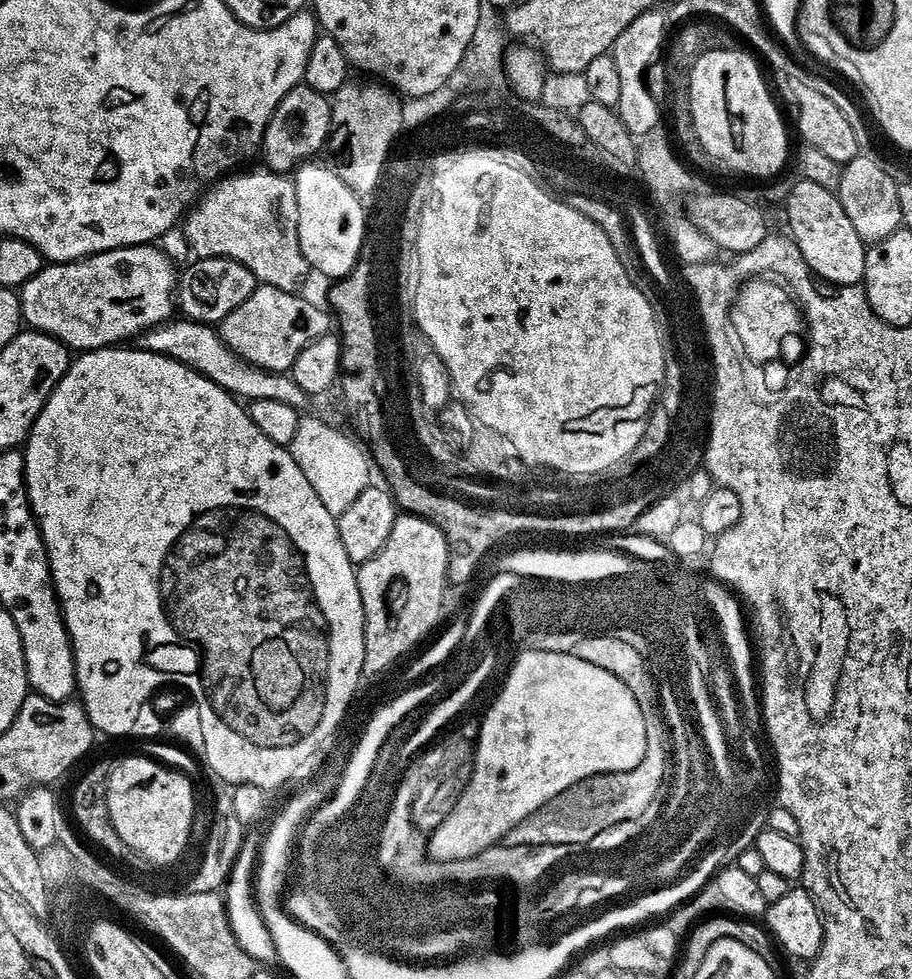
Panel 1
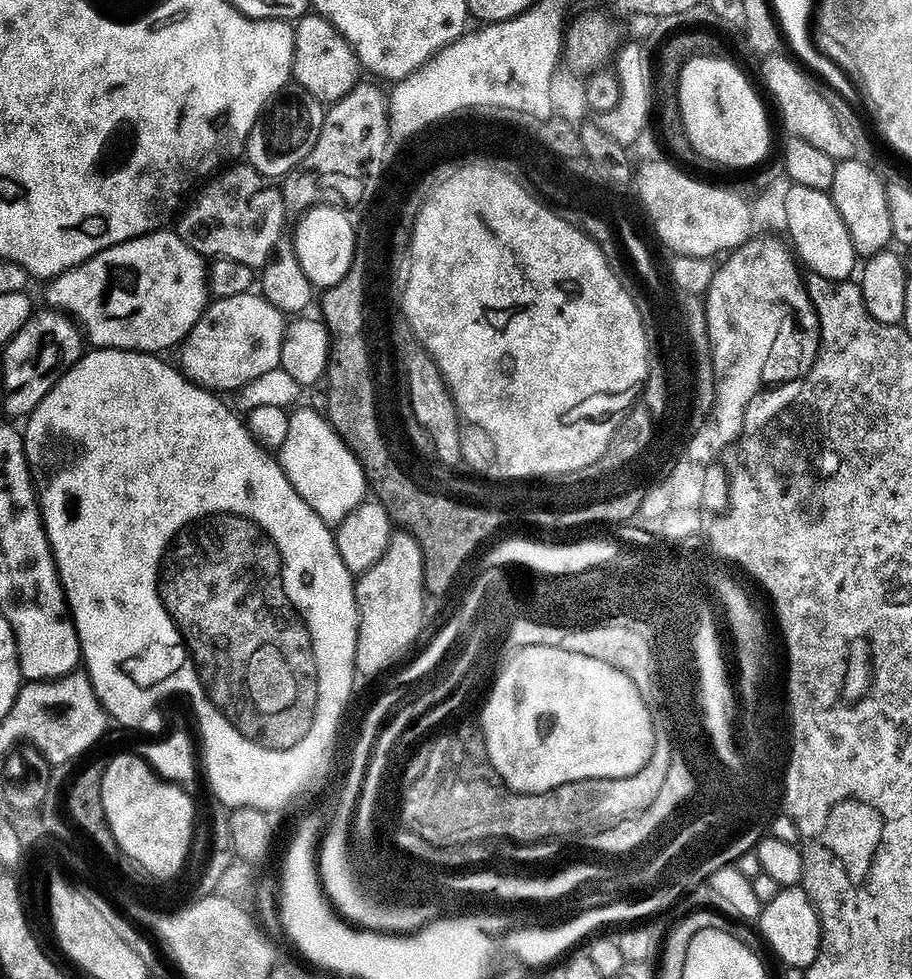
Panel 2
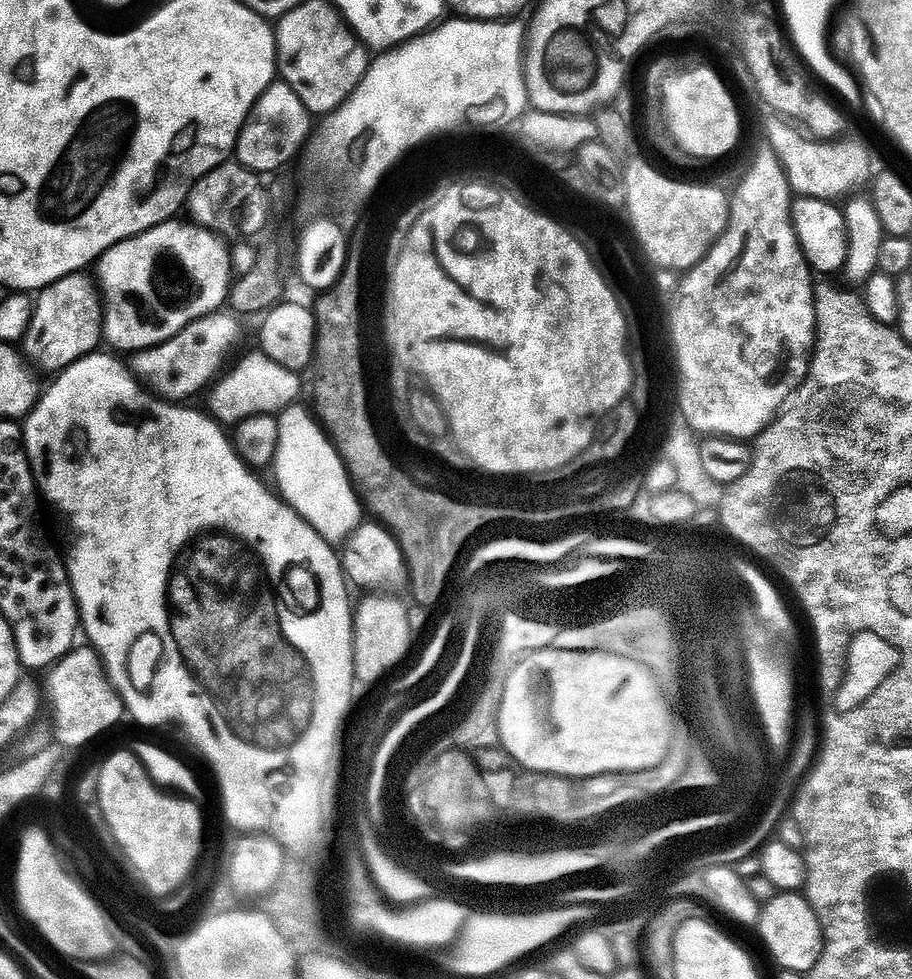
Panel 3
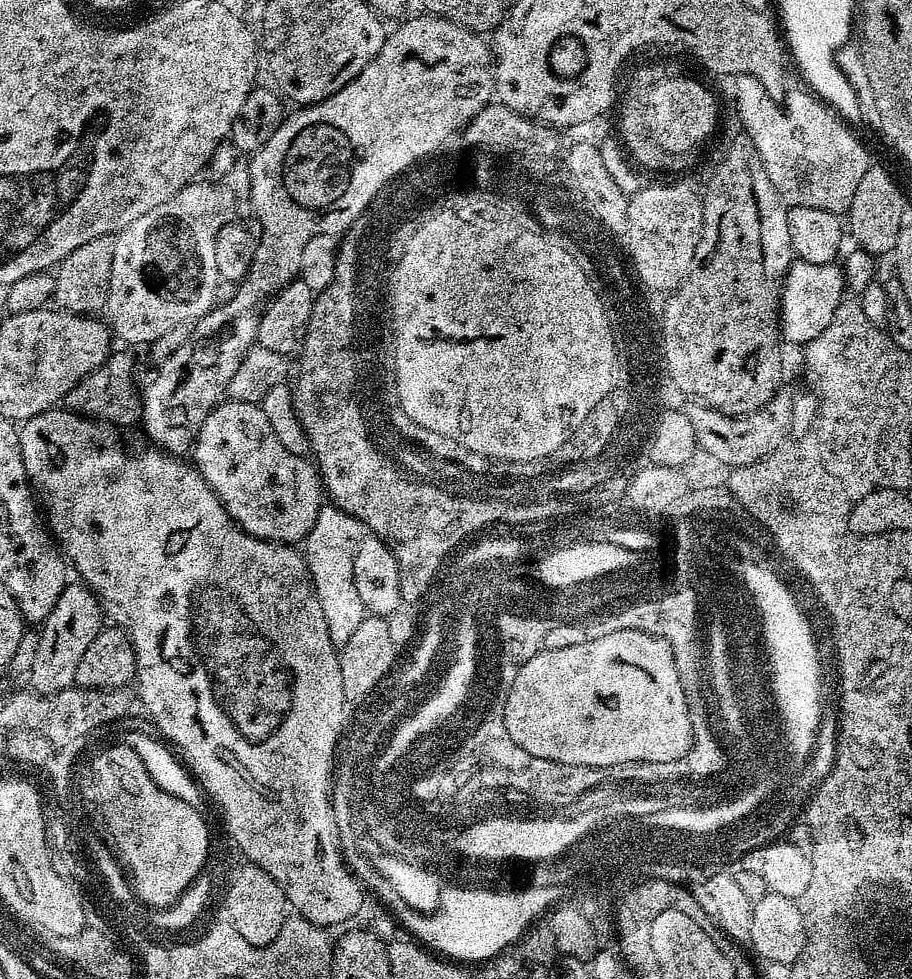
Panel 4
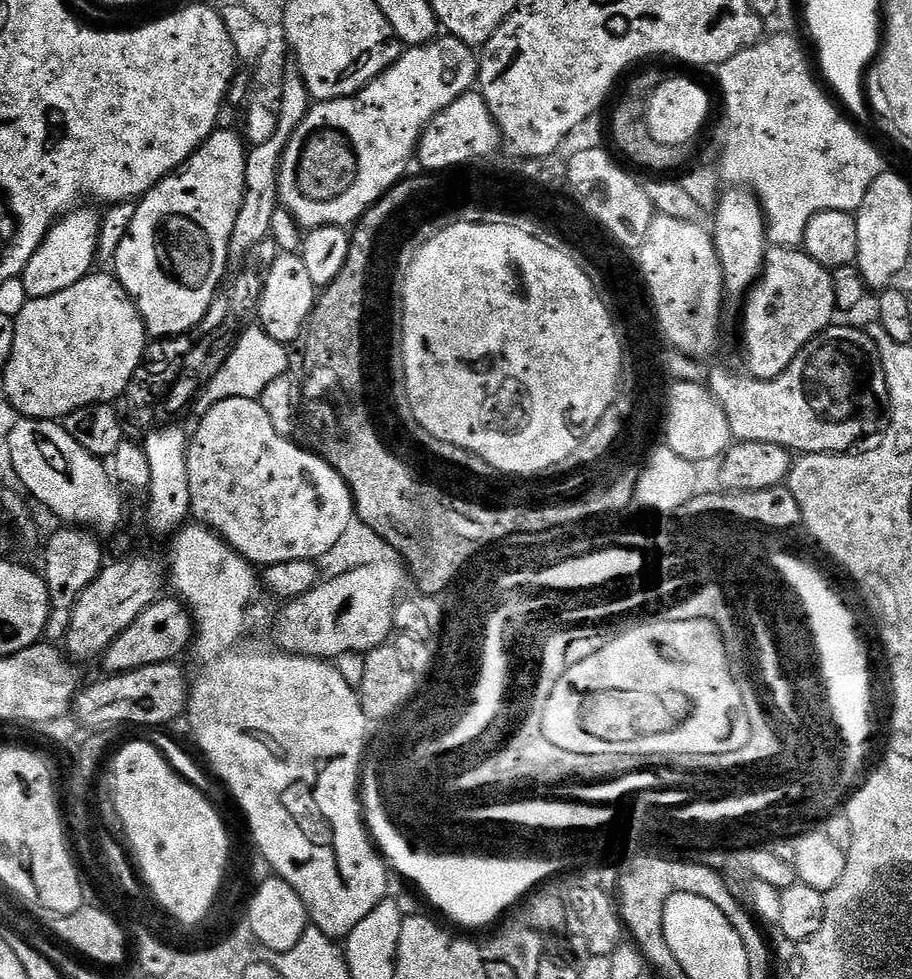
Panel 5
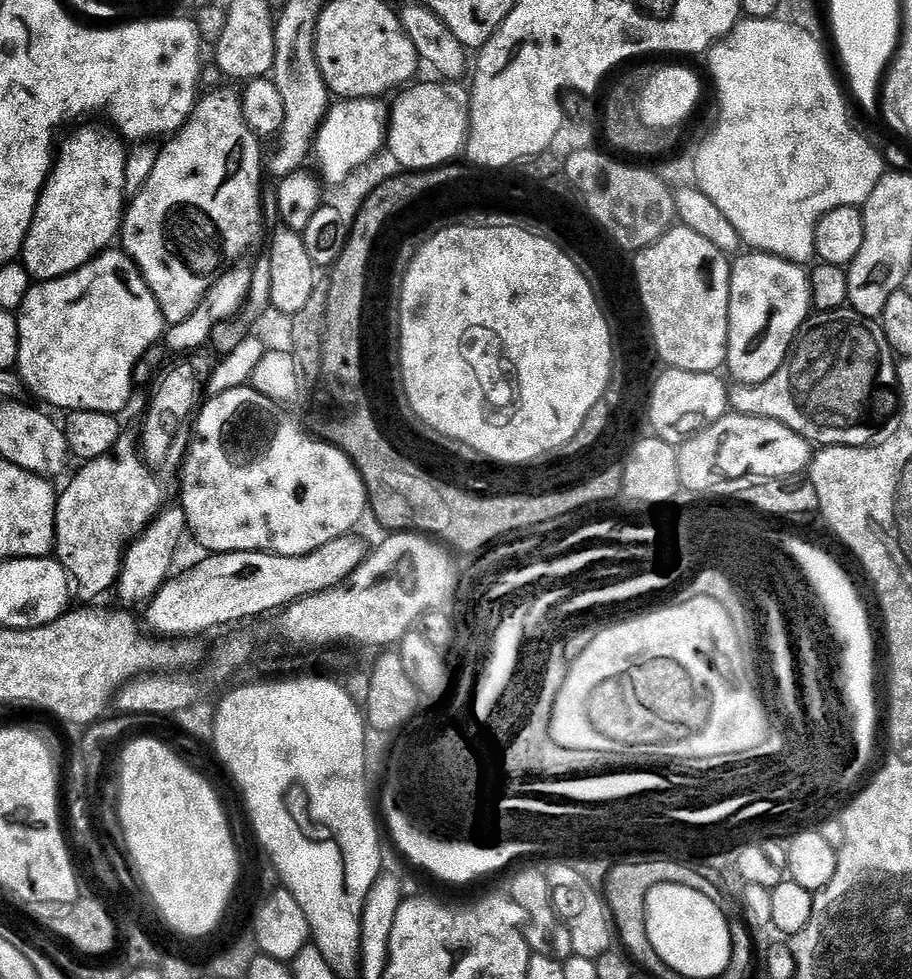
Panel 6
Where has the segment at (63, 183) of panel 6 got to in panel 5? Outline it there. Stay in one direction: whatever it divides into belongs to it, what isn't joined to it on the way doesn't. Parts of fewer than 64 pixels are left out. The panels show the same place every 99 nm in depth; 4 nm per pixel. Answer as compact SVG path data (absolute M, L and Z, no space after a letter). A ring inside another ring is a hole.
M85 206L77 207L60 217L52 225L51 231L38 246L38 250L30 258L30 262L24 267L23 281L26 294L33 300L46 298L50 294L58 294L58 290L64 290L66 286L74 286L82 277L89 275L93 269L93 260L98 254L100 243L101 217L90 212Z

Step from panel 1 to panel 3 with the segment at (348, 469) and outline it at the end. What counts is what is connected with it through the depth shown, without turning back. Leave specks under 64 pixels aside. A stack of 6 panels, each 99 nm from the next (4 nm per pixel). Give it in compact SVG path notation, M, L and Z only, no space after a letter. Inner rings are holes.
M297 402L284 408L276 416L276 425L278 426L278 442L276 443L276 458L274 469L276 468L276 484L279 495L286 498L287 503L304 521L322 538L327 544L333 546L343 545L344 541L358 530L358 526L365 523L366 509L360 502L360 496L356 493L356 487L352 485L352 479L348 476L346 466L338 454L338 450L332 444L332 439L324 431L319 419L311 411L303 408L303 403Z

